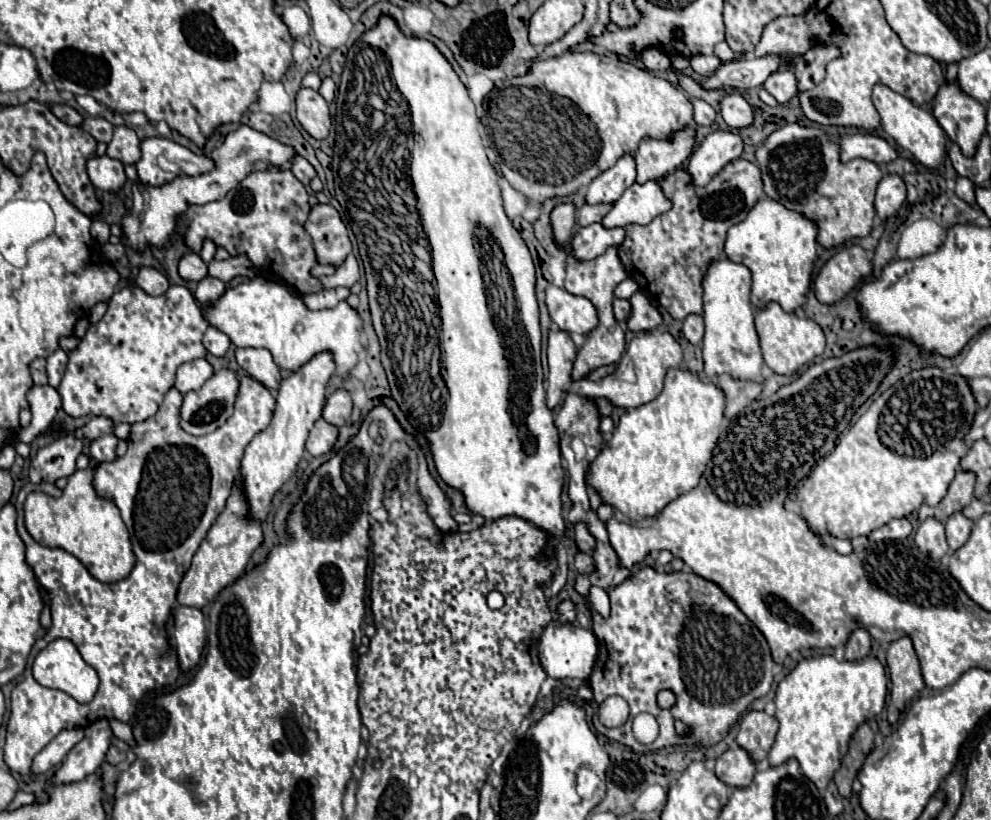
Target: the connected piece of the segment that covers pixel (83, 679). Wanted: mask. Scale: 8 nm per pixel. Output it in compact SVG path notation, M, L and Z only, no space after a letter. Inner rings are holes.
M57 638L53 642L49 642L35 658L33 662L33 678L41 684L41 686L51 686L51 688L59 688L63 692L67 692L69 696L73 696L77 702L85 704L91 702L97 686L99 686L99 678L97 672L81 658L81 654L77 652L75 644L63 638Z

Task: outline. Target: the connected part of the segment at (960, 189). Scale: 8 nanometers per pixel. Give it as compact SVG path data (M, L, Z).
M957 178L957 186L955 186L955 194L965 200L969 206L975 208L975 186L971 180L967 178Z

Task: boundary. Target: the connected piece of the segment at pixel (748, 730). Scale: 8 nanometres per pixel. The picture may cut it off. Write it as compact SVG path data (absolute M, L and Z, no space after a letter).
M749 712L741 718L739 734L737 734L737 744L749 752L751 760L761 762L767 758L771 744L775 742L775 732L777 732L777 720L773 716L767 716L765 712Z

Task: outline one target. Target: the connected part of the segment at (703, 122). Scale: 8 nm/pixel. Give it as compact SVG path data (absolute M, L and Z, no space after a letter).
M693 100L693 108L695 108L695 124L697 126L711 126L715 120L715 110L703 102L703 100Z

